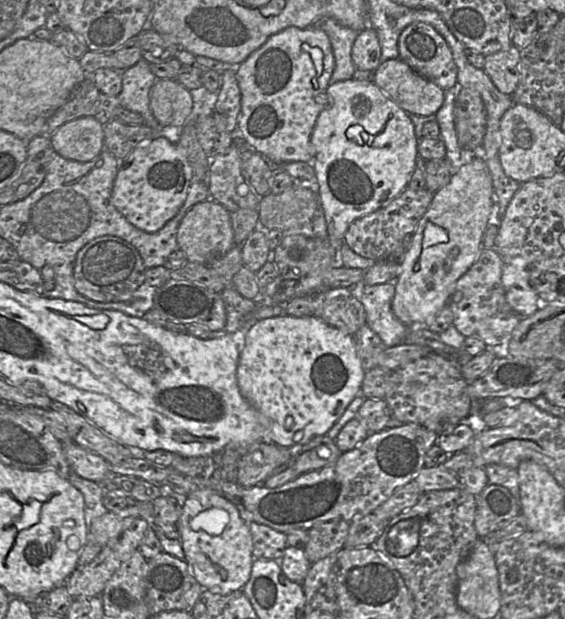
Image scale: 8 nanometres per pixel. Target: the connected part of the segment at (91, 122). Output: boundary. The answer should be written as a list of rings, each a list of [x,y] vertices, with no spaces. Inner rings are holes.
[[[92,116],[81,117],[60,126],[50,139],[62,157],[88,162],[104,149],[104,125]]]

